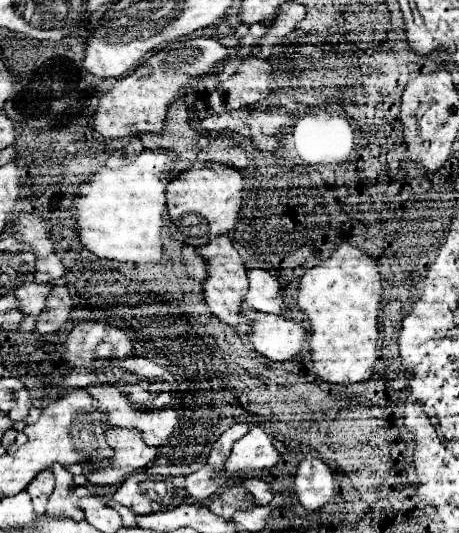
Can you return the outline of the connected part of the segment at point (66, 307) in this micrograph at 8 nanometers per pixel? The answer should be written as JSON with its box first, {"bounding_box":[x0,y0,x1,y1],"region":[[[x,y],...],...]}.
{"bounding_box":[36,286,72,334],"region":[[[56,286],[50,290],[48,298],[46,298],[46,306],[40,312],[40,316],[36,318],[36,332],[38,334],[48,334],[48,332],[56,332],[60,330],[68,316],[72,312],[72,298],[68,294],[66,286]]]}

